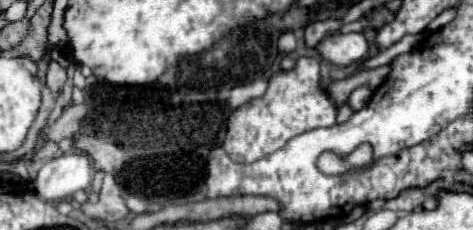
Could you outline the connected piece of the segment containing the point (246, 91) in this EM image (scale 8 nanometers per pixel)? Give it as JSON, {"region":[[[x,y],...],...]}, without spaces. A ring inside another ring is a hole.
{"region":[[[259,80],[259,82],[253,82],[253,84],[243,84],[243,86],[235,86],[231,90],[231,96],[227,100],[227,106],[233,110],[245,102],[249,102],[251,98],[257,98],[265,92],[267,88],[267,82],[265,80]]]}

